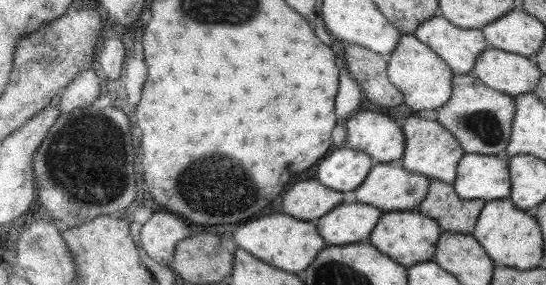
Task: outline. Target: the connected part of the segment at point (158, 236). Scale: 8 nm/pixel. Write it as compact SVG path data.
M153 213L140 227L143 251L159 265L171 265L173 251L179 241L189 236L185 221L171 213Z

